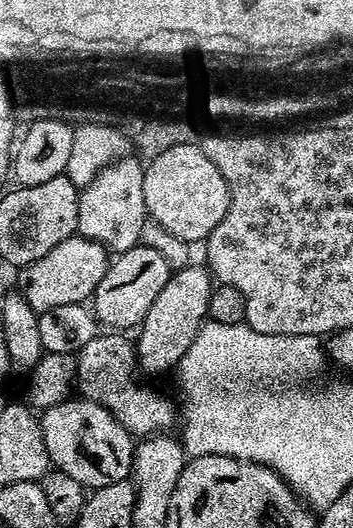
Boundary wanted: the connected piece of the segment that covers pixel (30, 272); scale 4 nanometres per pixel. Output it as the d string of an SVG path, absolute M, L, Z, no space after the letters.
M74 235L58 243L47 255L24 268L18 274L20 277L17 289L23 294L25 303L29 303L29 307L38 314L53 311L53 307L78 305L86 302L94 294L97 283L105 279L108 264L107 248L88 237Z

